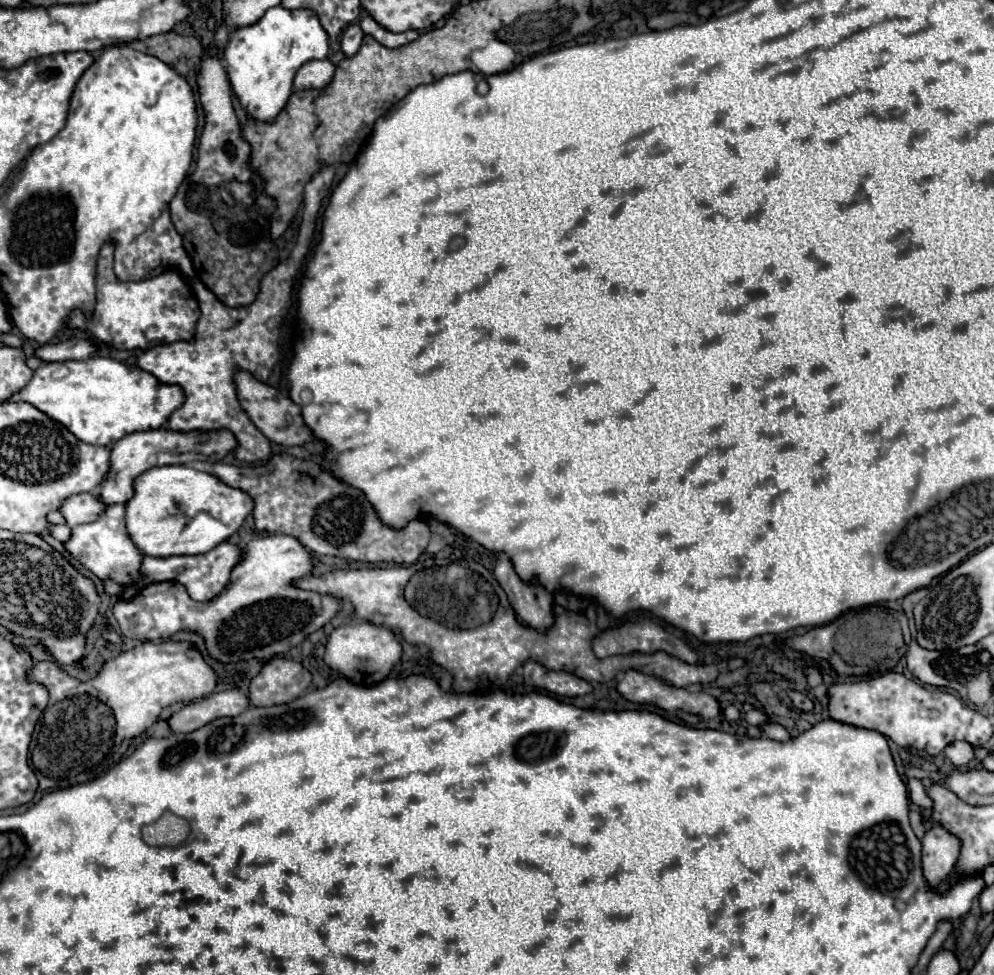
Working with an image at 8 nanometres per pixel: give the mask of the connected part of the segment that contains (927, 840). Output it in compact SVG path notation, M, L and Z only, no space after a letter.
M932 826L922 838L922 868L932 888L952 874L956 858L960 858L960 838L956 838L956 834L948 834L944 826Z

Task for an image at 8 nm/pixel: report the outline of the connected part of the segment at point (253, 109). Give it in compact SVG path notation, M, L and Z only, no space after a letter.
M274 6L254 26L232 30L230 42L224 50L224 58L226 58L228 80L246 114L260 122L274 122L280 110L284 110L284 106L288 104L288 98L292 96L292 82L294 82L296 70L308 60L320 60L320 58L326 58L329 53L329 38L324 28L320 26L318 16L312 10L286 10L282 6Z

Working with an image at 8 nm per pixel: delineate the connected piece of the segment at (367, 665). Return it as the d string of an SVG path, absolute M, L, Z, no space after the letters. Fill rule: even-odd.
M358 622L358 624L344 624L332 630L326 644L324 662L330 668L338 670L340 674L348 676L352 682L370 686L370 684L378 684L390 674L392 666L400 660L400 654L402 654L402 646L396 634L388 626L376 626L372 622Z

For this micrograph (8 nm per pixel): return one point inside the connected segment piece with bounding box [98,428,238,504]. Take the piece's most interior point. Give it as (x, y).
(139, 451)

